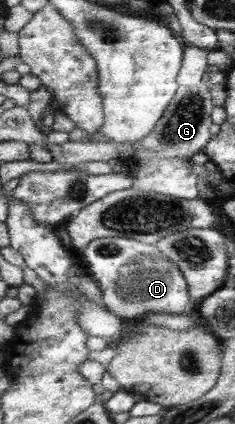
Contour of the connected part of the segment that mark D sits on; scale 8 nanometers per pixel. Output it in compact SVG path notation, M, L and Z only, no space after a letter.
M97 238L81 255L87 274L100 288L107 310L133 323L149 314L183 314L193 301L183 271L157 245L131 238Z

